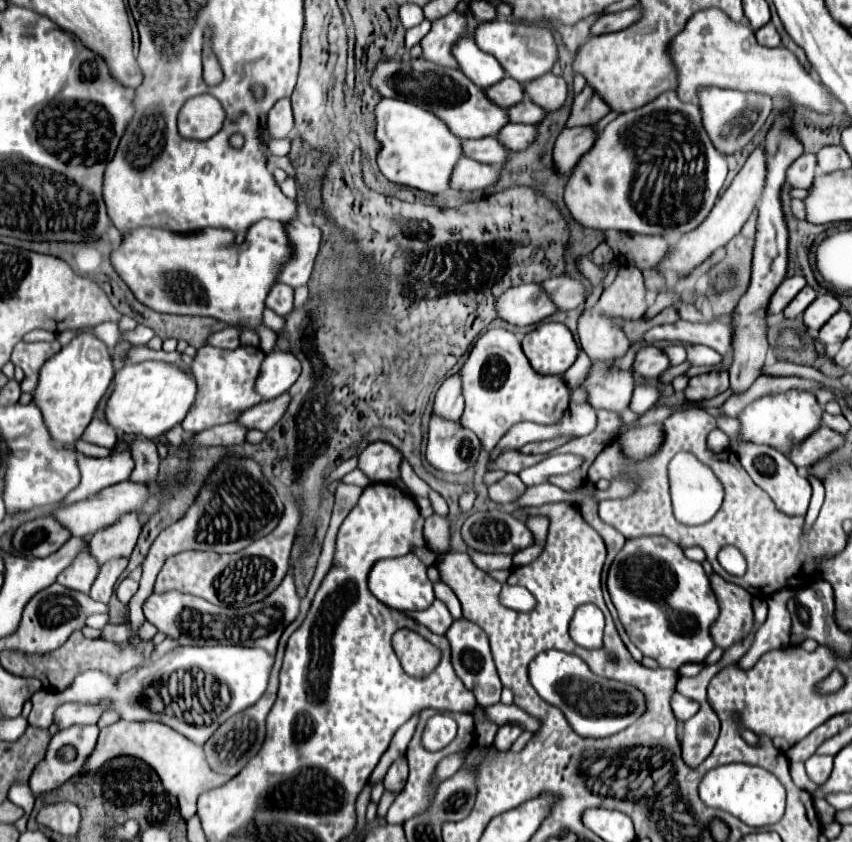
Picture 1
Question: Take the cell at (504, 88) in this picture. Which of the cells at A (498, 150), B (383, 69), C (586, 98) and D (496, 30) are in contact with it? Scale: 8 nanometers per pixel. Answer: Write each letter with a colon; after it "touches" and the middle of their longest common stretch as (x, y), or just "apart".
A: apart
B: touches (493, 100)
C: apart
D: touches (514, 79)

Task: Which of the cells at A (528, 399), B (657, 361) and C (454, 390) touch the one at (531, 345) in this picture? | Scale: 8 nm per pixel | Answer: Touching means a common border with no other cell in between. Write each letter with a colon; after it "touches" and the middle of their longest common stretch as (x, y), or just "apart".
A: touches (531, 365)
B: apart
C: apart

